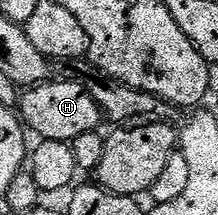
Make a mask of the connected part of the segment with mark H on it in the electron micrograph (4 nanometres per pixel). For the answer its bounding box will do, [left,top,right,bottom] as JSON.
[19,80,101,144]

